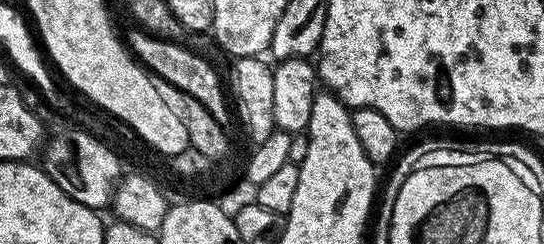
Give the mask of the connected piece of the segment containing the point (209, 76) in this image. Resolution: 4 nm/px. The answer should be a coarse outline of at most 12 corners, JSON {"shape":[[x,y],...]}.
{"shape":[[142,30],[125,36],[136,61],[230,125],[214,63]]}

